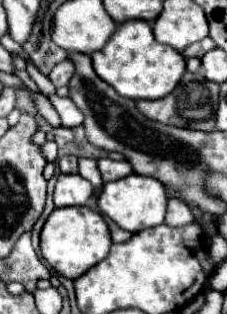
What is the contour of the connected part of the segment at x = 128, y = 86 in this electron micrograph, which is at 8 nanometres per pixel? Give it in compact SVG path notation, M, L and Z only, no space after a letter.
M130 19L126 23L120 23L106 47L92 53L92 63L100 79L114 87L118 95L130 97L134 101L166 97L170 91L174 91L186 71L184 57L172 47L160 45L152 35L152 25L142 19Z

